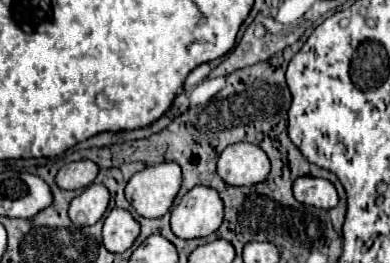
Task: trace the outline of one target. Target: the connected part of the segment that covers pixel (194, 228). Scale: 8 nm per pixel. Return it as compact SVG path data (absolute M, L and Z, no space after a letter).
M195 185L171 211L171 231L181 239L197 239L215 233L223 223L223 201L205 185Z

